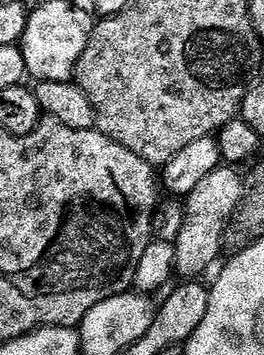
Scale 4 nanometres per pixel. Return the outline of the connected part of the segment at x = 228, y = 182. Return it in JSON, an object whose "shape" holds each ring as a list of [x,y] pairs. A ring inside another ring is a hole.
{"shape":[[[232,168],[216,169],[199,181],[198,186],[187,194],[183,203],[184,223],[174,243],[176,250],[175,273],[181,274],[181,279],[196,280],[216,262],[216,257],[222,254],[224,230],[228,219],[239,208],[244,195],[244,178],[235,174]]]}

